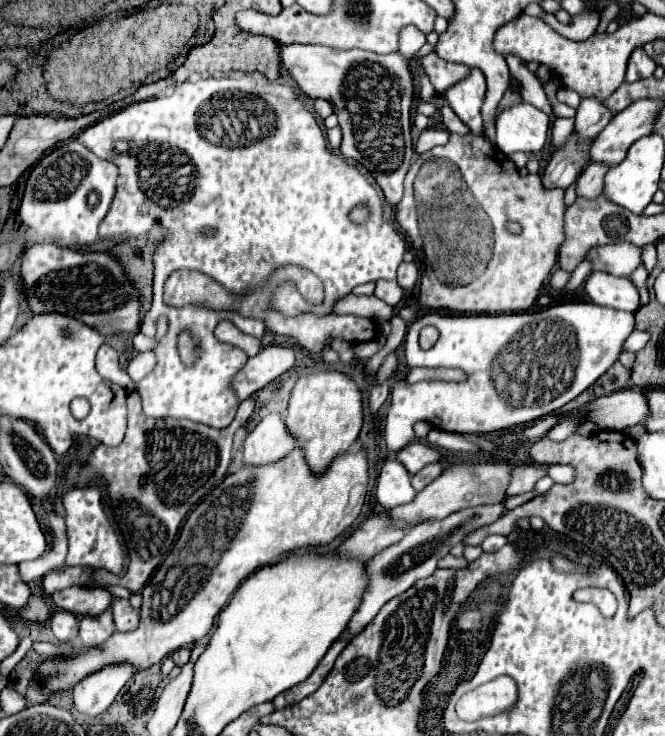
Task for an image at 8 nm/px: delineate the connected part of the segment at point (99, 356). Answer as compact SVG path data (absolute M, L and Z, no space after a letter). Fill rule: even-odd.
M102 345L98 349L96 354L96 369L98 369L98 373L104 379L108 379L112 383L116 383L116 385L120 385L120 387L124 387L128 391L136 389L136 383L130 379L130 375L124 369L120 369L118 355L116 355L116 351L110 345Z

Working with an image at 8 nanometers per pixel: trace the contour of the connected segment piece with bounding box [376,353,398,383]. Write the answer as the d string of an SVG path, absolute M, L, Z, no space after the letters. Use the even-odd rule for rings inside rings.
M390 353L390 355L384 359L384 363L382 363L382 367L378 369L378 373L376 373L378 383L380 383L380 381L386 381L386 379L396 371L396 365L398 365L396 355L394 355L394 353Z

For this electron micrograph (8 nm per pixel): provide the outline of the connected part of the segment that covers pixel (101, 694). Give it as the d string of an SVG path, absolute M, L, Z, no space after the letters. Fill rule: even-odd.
M128 661L106 665L100 671L90 673L72 691L76 709L86 715L100 715L114 703L132 673L136 673L136 669Z

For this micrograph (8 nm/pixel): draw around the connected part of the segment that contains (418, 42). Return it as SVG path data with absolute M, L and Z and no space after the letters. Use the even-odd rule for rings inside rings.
M408 25L400 31L400 53L404 57L414 57L424 43L426 43L426 37L416 27Z

